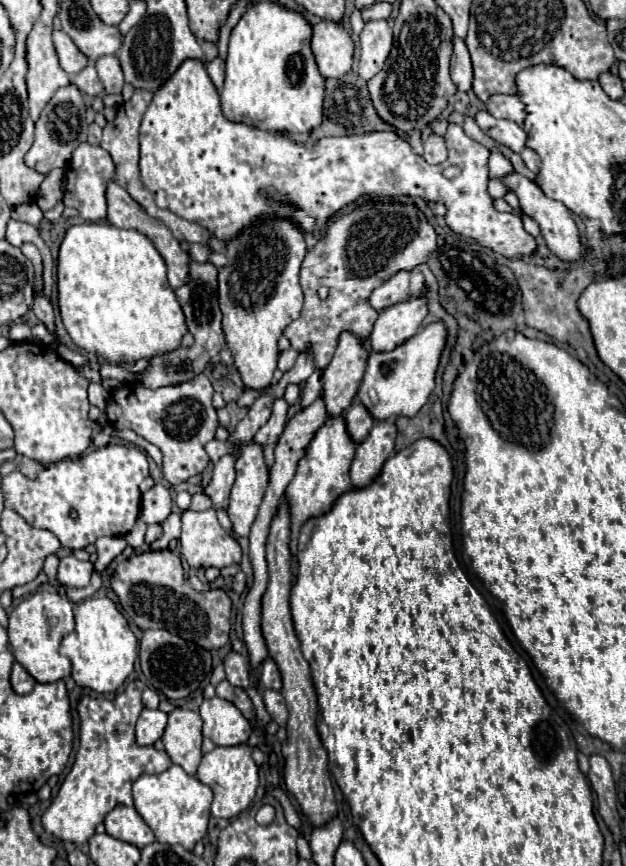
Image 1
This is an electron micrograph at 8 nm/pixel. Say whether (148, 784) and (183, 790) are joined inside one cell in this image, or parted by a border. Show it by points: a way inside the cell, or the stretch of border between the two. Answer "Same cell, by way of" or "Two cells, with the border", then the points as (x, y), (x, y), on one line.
Same cell, by way of (153, 791)

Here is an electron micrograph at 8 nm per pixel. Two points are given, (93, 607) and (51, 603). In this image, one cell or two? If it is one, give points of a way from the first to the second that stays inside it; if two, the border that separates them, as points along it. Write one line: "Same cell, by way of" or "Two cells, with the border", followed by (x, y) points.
Two cells, with the border (71, 676), (72, 663), (67, 656), (60, 654), (59, 649), (64, 636), (73, 632), (75, 628), (73, 613), (75, 603)

